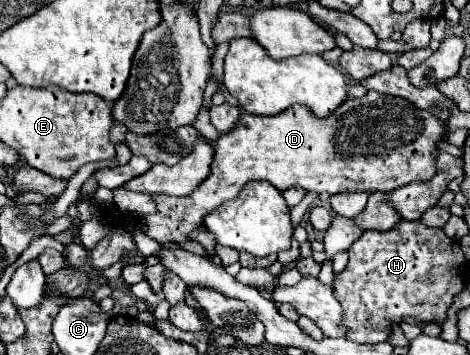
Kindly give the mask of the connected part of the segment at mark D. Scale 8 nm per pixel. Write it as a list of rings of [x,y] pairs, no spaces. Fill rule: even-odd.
[[[368,91],[360,99],[346,99],[334,113],[328,117],[314,117],[310,109],[302,105],[294,105],[274,117],[260,117],[242,113],[238,119],[238,125],[230,129],[230,133],[222,133],[214,145],[214,161],[210,165],[210,177],[194,189],[194,193],[186,197],[170,197],[170,195],[152,195],[156,203],[156,213],[152,215],[134,215],[136,223],[146,225],[146,233],[156,239],[158,243],[186,243],[188,235],[202,225],[202,219],[206,213],[214,211],[222,201],[232,199],[238,195],[240,187],[248,181],[268,181],[278,191],[290,189],[290,187],[302,187],[308,193],[328,193],[336,195],[342,191],[394,191],[398,187],[404,187],[414,181],[426,181],[436,173],[434,167],[434,151],[436,141],[442,139],[442,133],[446,129],[444,119],[434,117],[428,111],[418,109],[406,99],[382,95],[376,91]]]

